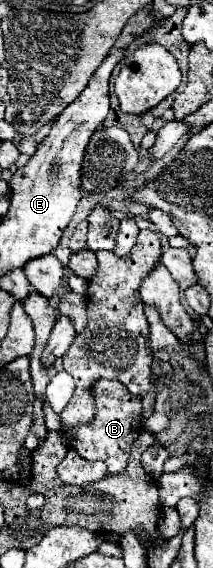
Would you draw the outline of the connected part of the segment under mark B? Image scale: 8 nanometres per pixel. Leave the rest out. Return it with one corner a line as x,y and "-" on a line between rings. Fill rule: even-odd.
100,380
92,388
94,400
96,400
96,416
92,422
72,428
72,430
62,430
64,440
68,446
74,446
82,458
88,460
104,460
108,464
110,474
118,474
126,468
130,448
138,434
142,432
142,404
140,398
130,394
126,386
114,380

